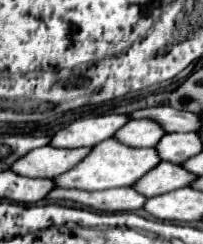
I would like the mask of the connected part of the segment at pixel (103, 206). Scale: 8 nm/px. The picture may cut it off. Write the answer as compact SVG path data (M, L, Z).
M133 187L129 189L105 189L101 193L89 193L81 189L53 189L49 199L63 199L63 201L73 201L83 207L97 209L98 213L132 212L145 218L152 218L144 211L143 206L147 197L137 193Z

